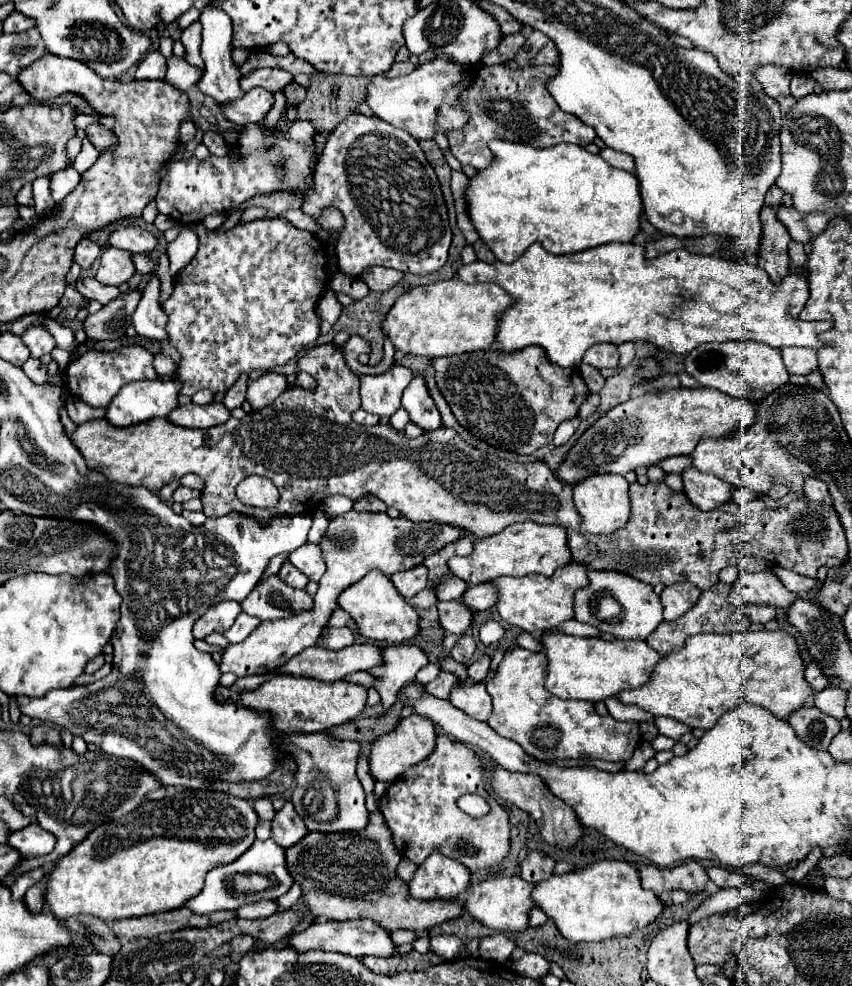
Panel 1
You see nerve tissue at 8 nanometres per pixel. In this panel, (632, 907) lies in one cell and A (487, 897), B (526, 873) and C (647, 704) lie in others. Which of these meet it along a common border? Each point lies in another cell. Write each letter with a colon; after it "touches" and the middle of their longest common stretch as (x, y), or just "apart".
A: touches (533, 897)
B: touches (544, 879)
C: apart

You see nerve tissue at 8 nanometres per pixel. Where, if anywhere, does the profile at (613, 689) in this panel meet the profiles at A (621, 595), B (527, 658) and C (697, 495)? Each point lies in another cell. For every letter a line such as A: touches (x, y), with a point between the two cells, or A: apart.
A: touches (631, 639)
B: touches (552, 692)
C: apart

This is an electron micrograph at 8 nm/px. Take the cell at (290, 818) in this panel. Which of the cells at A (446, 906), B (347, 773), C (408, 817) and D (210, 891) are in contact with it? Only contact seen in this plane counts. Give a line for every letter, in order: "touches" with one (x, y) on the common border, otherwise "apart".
A: touches (297, 841)
B: touches (299, 815)
C: apart
D: touches (277, 843)

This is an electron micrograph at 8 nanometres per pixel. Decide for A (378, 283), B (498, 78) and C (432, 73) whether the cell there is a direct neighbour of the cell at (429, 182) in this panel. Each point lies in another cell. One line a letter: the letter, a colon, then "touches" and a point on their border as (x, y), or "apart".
A: touches (384, 267)
B: apart
C: touches (396, 127)

